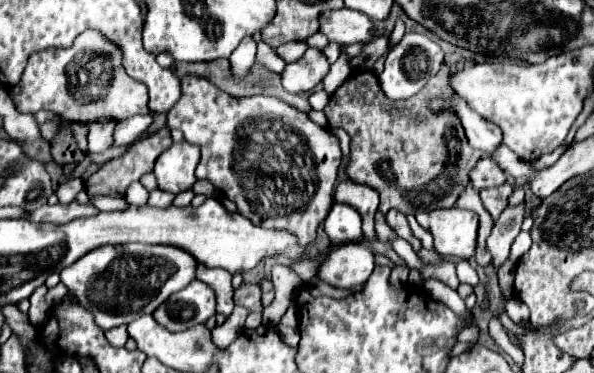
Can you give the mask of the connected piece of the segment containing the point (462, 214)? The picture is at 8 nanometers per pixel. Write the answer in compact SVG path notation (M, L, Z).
M449 208L417 214L417 222L435 238L435 250L441 256L471 258L477 240L477 214L469 210Z

